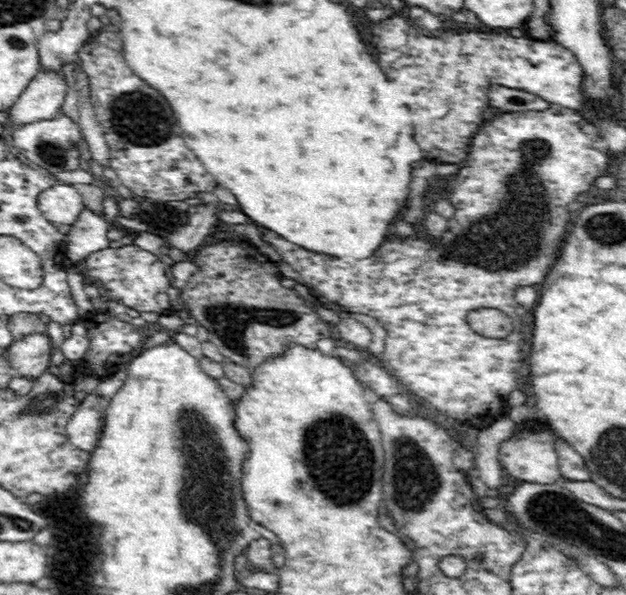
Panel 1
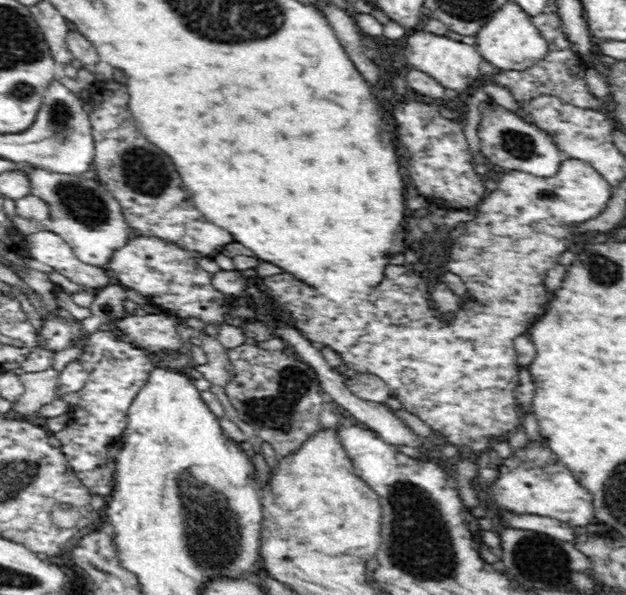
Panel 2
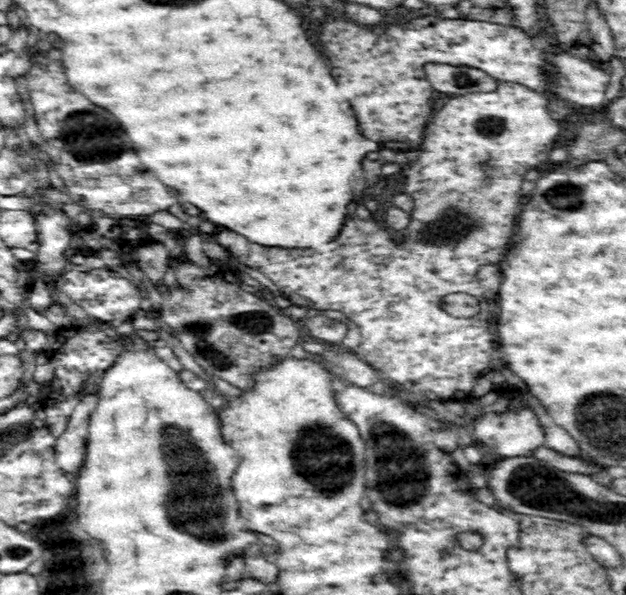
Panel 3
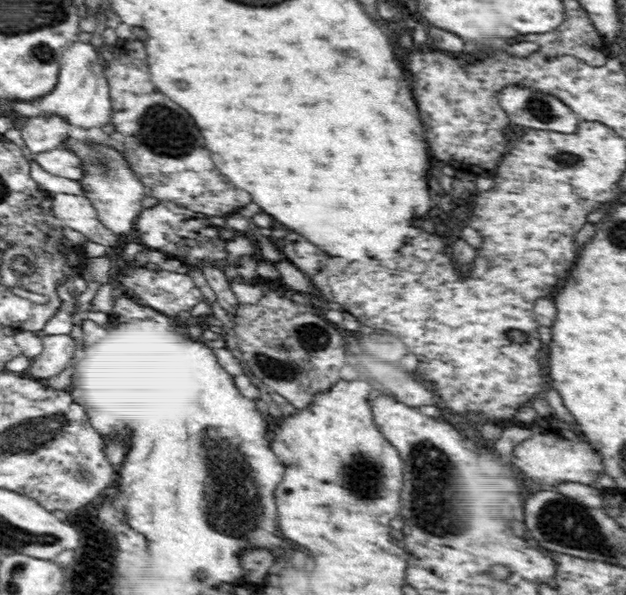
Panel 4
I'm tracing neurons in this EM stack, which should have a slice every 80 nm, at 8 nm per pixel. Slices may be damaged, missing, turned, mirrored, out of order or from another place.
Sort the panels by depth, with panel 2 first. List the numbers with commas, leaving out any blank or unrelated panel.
2, 4, 3, 1

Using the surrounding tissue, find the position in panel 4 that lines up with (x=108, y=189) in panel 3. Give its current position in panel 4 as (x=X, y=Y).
(x=177, y=187)

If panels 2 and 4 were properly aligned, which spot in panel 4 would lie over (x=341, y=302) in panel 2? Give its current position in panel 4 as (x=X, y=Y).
(x=362, y=261)

